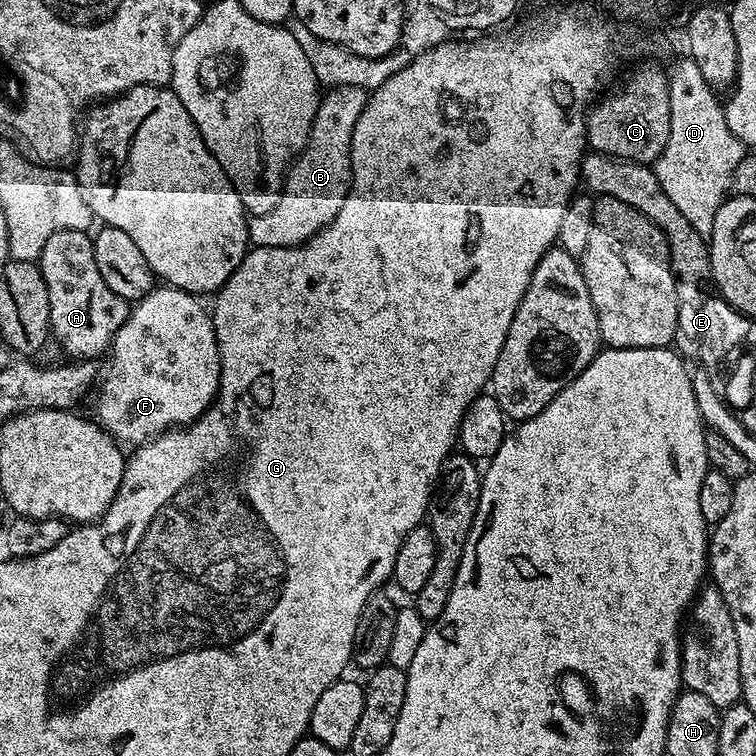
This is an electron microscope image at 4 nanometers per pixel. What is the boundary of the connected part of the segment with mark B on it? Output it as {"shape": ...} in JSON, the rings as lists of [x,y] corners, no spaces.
{"shape":[[[340,85],[329,87],[321,95],[308,145],[289,167],[274,210],[249,219],[248,238],[255,247],[293,248],[334,222],[338,210],[342,210],[342,202],[346,202],[348,191],[352,189],[350,138],[354,138],[354,125],[368,97],[369,93],[358,86]]]}

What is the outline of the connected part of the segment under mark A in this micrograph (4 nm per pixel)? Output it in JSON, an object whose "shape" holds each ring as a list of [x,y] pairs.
{"shape":[[[58,230],[58,234],[53,234],[46,246],[42,246],[38,261],[50,298],[51,339],[60,343],[61,350],[68,355],[65,357],[80,362],[96,358],[92,356],[103,357],[111,349],[114,334],[118,334],[130,311],[129,301],[114,294],[102,279],[92,242],[93,237],[88,232]]]}

